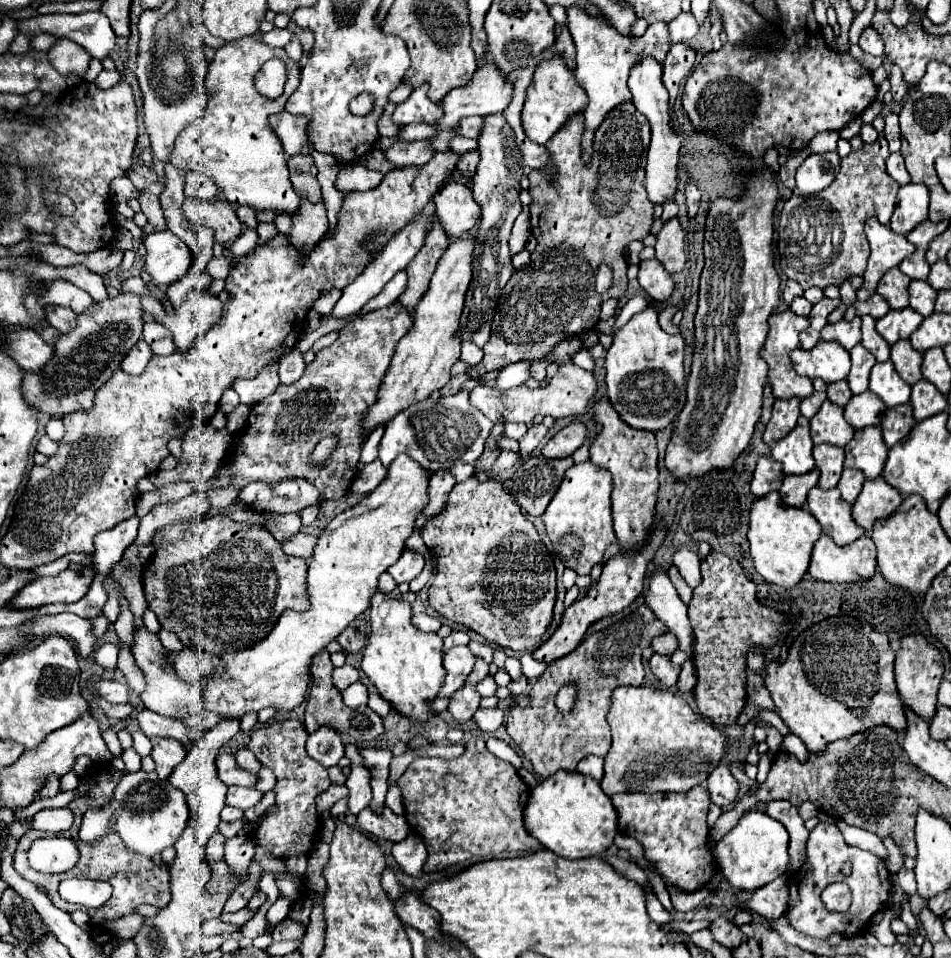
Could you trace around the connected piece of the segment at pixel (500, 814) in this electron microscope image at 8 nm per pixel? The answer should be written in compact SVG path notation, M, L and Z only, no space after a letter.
M472 737L466 753L454 761L416 757L398 779L398 787L406 809L404 817L428 849L424 871L442 871L472 857L492 859L502 851L540 849L522 823L530 787L518 777L514 765L492 755L480 737Z

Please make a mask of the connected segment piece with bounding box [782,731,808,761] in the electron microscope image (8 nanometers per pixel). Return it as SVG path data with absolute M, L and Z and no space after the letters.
M792 731L788 735L784 735L784 743L782 743L782 751L788 751L796 757L800 757L800 761L804 761L804 757L808 755L808 749L806 745L802 743L802 739L798 735L794 735Z

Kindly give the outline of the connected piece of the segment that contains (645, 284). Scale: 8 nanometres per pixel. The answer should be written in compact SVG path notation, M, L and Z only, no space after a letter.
M646 259L640 263L638 283L654 301L666 301L674 289L670 273L656 259Z

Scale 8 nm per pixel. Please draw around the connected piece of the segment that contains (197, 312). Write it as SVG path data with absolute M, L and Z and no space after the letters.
M196 289L188 295L188 301L174 313L164 313L164 309L144 309L156 315L156 321L172 329L176 349L186 353L192 349L198 335L206 333L222 317L222 301L212 297L208 289Z

